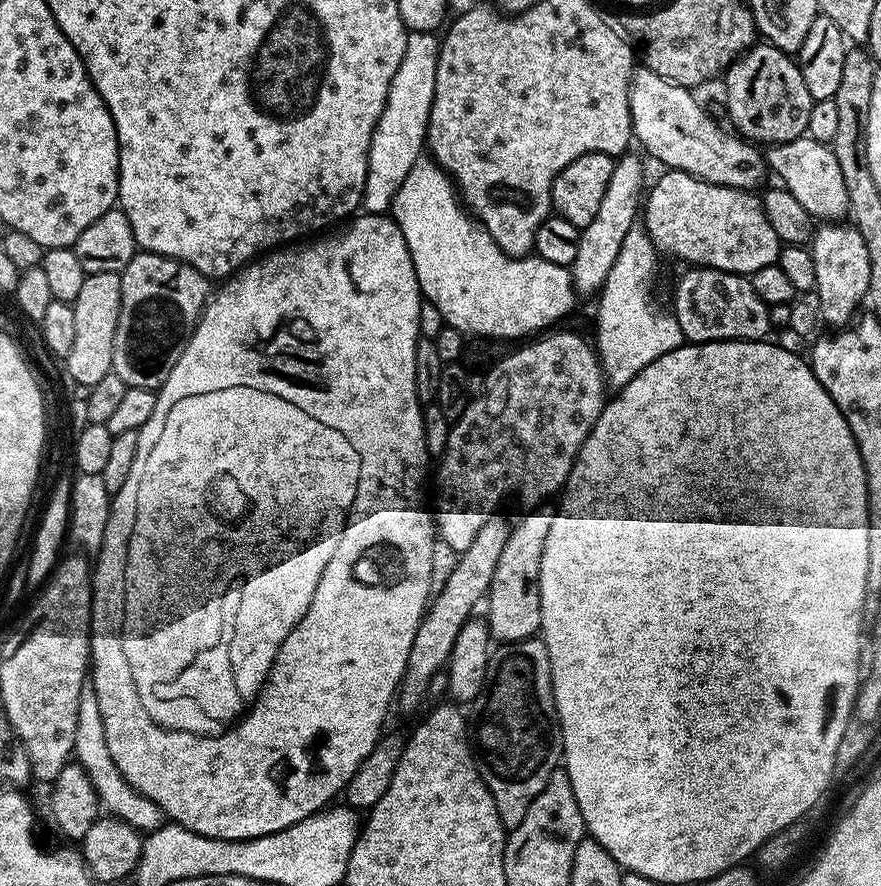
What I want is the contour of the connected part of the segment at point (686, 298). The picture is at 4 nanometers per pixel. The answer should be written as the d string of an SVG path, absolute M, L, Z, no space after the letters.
M692 266L676 284L674 315L690 344L708 344L712 340L763 340L769 334L769 305L754 294L751 279L717 268Z

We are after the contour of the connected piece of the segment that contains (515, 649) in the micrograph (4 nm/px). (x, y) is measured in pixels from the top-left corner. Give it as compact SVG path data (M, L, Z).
M533 638L518 642L497 643L491 649L486 670L486 682L478 698L470 705L468 739L472 742L472 755L480 767L480 776L500 811L500 821L511 830L526 818L526 810L534 798L544 791L553 770L558 766L558 721L556 703L552 693L552 667L543 639Z

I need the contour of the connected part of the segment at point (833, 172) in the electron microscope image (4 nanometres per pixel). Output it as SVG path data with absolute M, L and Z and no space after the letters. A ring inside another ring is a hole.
M810 135L799 136L785 144L773 147L767 153L766 164L780 175L779 183L787 188L807 210L809 216L820 222L836 222L849 211L848 187L844 181L844 171L840 157L829 145L818 142Z

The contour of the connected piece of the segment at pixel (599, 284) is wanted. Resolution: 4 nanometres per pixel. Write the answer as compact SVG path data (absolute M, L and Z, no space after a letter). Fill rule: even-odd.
M625 154L616 160L614 174L610 174L610 183L606 186L602 203L598 205L598 214L594 214L594 222L580 229L578 255L570 266L572 287L577 293L599 293L606 282L606 274L610 274L610 266L614 266L614 258L618 258L618 250L622 250L622 238L626 238L637 221L646 183L644 184L644 164L632 155Z

